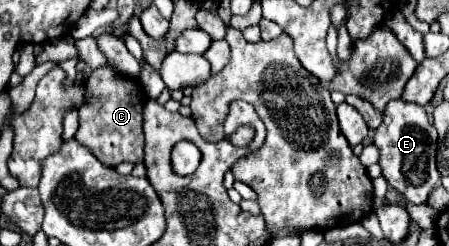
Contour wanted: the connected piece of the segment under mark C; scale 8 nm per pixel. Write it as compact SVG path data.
M111 64L95 68L85 82L85 102L79 108L79 130L75 138L89 146L101 162L117 166L121 162L143 162L143 102L147 94L133 76L117 72Z

